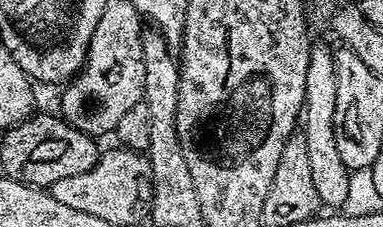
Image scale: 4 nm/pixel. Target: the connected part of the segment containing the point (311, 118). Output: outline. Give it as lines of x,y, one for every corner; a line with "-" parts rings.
316,41
311,47
311,55
309,56
309,68
305,72
305,105
301,115
301,128
305,131
302,135
307,144
309,152
309,162
313,168
313,184
317,187
317,196
320,203
324,207
335,206
331,208
342,208
345,204
345,198
349,196
349,182
351,180
352,171
347,169
343,152
341,149
340,131
337,129
337,115
340,113
339,96
338,96
338,80
335,71
335,56
332,47
327,47
325,43

